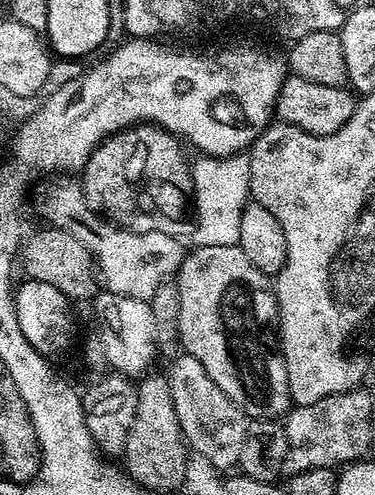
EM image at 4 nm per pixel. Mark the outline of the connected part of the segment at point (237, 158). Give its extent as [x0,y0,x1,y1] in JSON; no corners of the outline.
[191,155,250,247]

